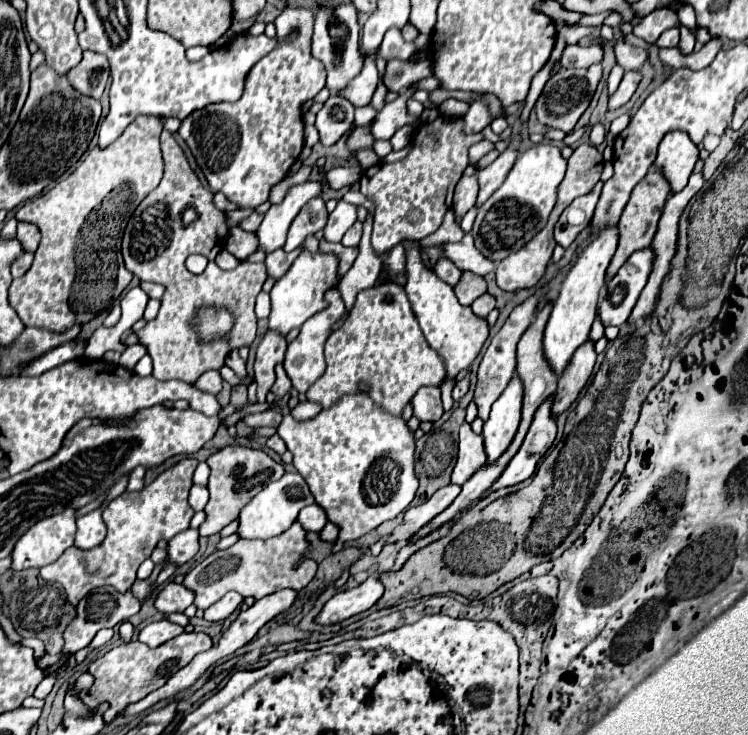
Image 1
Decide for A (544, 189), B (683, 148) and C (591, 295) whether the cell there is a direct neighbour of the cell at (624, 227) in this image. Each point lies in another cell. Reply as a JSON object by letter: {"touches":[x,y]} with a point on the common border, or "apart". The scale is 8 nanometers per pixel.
{"A":"apart","B":{"touches":[664,177]},"C":{"touches":[613,254]}}

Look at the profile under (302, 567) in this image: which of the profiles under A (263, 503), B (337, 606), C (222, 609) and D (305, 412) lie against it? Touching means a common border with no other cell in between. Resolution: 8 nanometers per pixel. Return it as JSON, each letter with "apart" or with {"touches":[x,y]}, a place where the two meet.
{"A":{"touches":[270,536]},"B":"apart","C":{"touches":[224,596]},"D":"apart"}

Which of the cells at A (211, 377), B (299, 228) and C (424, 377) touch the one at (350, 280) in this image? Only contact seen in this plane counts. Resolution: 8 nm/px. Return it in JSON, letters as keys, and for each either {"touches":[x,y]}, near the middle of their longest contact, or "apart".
{"A":"apart","B":"apart","C":{"touches":[358,292]}}

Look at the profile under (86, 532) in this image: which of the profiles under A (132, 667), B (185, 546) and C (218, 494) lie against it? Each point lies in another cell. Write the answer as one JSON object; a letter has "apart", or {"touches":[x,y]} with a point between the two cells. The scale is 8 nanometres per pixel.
{"A":"apart","B":"apart","C":"apart"}

